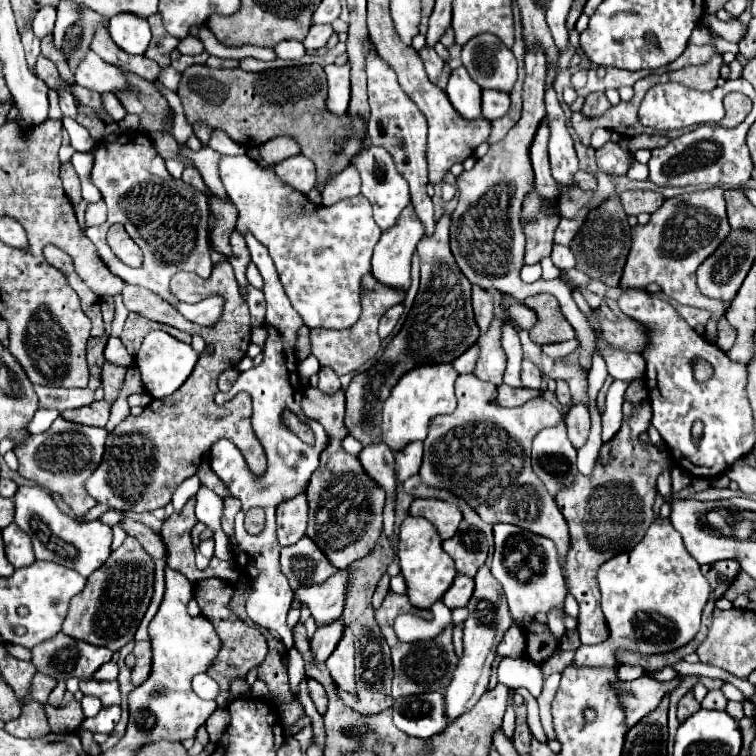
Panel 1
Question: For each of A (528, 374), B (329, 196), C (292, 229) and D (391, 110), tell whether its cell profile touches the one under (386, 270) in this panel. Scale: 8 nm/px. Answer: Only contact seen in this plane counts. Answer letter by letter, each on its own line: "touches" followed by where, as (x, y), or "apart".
A: apart
B: apart
C: touches (372, 252)
D: touches (418, 217)

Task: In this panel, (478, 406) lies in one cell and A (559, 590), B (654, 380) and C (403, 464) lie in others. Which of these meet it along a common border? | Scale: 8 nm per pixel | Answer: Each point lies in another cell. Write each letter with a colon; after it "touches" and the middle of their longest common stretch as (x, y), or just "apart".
A: touches (534, 533)
B: apart
C: touches (422, 457)

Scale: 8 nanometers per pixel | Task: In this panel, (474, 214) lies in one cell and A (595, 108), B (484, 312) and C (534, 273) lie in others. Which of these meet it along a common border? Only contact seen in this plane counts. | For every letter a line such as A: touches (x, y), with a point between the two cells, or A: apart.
A: apart
B: touches (482, 287)
C: touches (519, 274)

